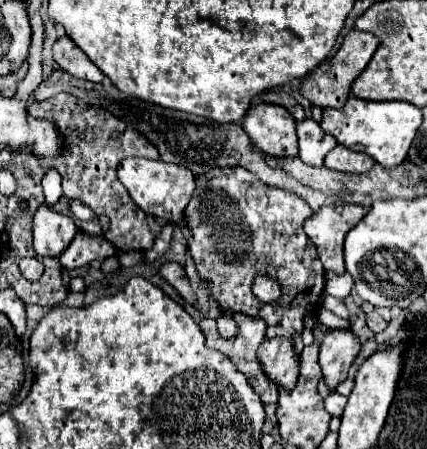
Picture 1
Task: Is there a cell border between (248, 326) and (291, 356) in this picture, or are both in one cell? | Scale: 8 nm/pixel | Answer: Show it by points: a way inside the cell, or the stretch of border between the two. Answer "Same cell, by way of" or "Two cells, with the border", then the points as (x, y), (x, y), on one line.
Two cells, with the border (266, 339), (258, 347), (258, 359), (262, 364), (265, 374), (273, 382), (275, 382), (275, 384), (278, 387)

